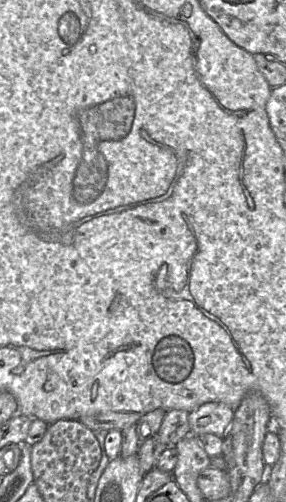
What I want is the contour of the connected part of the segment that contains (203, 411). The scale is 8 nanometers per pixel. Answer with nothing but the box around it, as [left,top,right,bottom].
[189,402,234,438]

